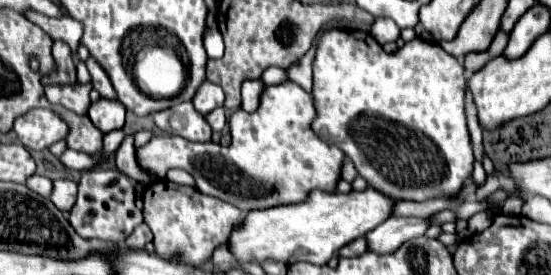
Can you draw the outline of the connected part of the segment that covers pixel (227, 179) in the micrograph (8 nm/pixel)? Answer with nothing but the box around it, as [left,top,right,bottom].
[139,81,345,211]

